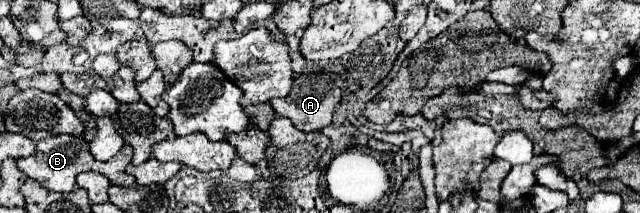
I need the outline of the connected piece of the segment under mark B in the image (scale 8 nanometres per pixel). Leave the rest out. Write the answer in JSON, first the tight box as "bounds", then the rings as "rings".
{"bounds":[17,135,95,193],"rings":[[[57,135],[57,137],[47,137],[45,141],[37,143],[37,151],[31,157],[19,159],[17,167],[31,179],[39,181],[43,187],[49,191],[59,191],[59,193],[71,193],[75,187],[75,179],[83,171],[91,171],[95,159],[89,151],[89,143],[83,137],[73,137],[73,135]]]}

